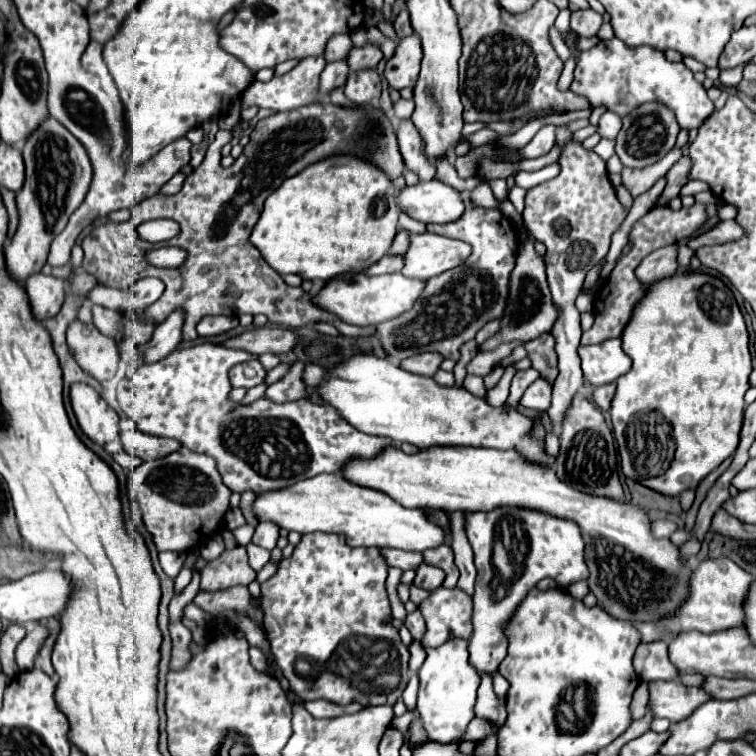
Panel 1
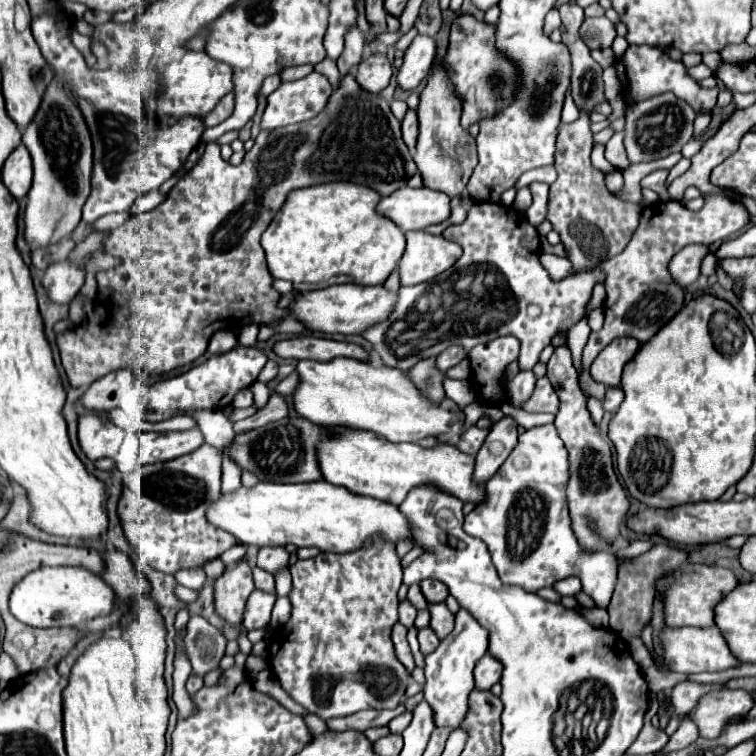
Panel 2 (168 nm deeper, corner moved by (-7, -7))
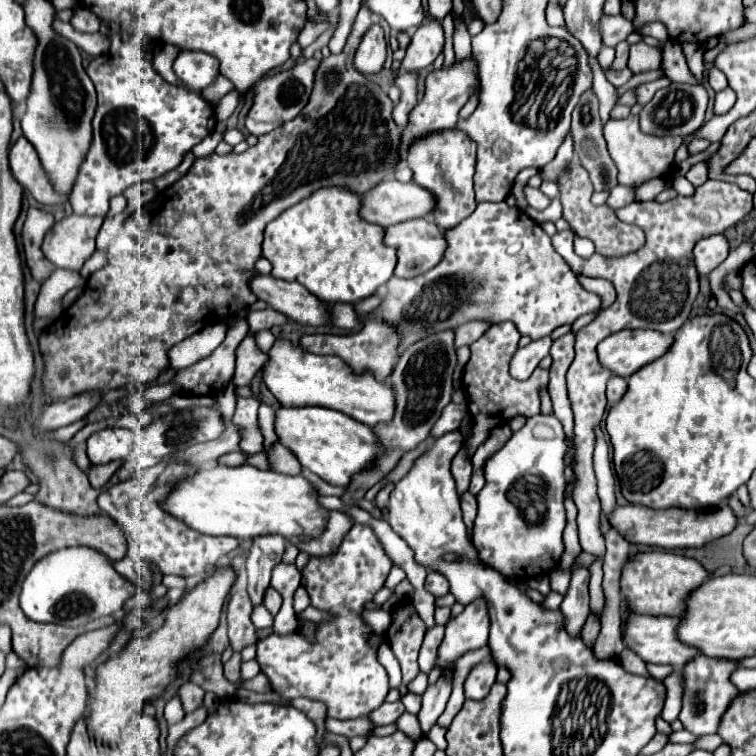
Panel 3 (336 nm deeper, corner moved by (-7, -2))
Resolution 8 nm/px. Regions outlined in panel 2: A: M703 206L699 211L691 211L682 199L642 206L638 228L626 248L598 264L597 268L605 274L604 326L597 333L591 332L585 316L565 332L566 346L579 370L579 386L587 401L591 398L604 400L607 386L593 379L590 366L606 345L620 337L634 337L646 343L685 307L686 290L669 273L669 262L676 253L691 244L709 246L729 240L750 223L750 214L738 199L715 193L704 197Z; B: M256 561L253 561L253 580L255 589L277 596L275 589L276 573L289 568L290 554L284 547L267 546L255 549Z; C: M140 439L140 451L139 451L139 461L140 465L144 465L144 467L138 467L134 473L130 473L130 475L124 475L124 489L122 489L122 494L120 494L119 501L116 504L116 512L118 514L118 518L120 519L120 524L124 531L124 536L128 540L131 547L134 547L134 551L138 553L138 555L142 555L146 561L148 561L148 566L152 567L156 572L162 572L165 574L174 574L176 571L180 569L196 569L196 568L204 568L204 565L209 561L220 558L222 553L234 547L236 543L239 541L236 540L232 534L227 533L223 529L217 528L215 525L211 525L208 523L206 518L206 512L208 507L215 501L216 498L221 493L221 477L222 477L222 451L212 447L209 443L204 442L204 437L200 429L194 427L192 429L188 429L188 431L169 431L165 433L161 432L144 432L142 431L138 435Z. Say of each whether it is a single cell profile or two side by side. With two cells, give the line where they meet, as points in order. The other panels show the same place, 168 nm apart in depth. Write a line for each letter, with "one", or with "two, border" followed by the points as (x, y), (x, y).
A: two, border (591, 332), (582, 349), (580, 370)
B: two, border (253, 565), (259, 566), (273, 577)
C: two, border (205, 442), (183, 455), (144, 465)

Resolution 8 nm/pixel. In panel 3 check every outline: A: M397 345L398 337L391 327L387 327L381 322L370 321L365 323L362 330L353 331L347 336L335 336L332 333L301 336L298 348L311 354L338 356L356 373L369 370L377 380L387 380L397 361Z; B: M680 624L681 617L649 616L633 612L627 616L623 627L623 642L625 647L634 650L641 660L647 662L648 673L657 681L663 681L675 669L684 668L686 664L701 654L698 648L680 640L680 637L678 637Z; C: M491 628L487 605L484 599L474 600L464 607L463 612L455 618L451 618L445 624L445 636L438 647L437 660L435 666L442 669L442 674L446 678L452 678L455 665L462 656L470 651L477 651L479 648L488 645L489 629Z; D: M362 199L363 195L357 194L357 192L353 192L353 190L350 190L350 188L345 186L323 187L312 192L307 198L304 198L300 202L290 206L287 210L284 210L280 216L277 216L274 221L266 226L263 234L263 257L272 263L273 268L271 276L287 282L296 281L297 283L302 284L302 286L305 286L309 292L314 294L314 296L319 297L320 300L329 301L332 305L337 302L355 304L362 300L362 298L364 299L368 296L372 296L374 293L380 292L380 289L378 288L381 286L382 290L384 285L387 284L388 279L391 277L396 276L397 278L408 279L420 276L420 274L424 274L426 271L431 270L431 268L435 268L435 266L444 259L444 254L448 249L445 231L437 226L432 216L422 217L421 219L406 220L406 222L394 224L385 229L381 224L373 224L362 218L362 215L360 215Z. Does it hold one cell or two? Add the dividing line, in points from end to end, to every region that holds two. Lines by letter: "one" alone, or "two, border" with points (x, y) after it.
A: one
B: two, border (647, 663), (668, 664), (675, 668)
C: one
D: two, border (385, 229), (383, 241), (392, 247), (396, 253), (396, 265), (392, 273), (393, 275)

